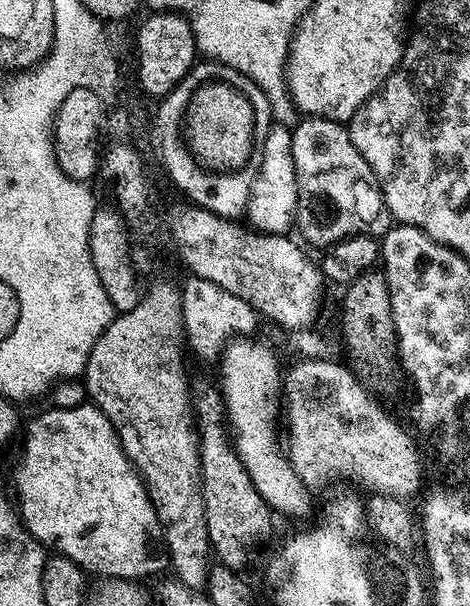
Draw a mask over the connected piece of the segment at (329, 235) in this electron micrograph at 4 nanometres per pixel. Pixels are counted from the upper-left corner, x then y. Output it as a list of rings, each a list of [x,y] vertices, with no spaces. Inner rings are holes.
[[[310,116],[301,119],[291,129],[291,134],[292,157],[296,171],[295,231],[300,231],[310,243],[317,244],[320,250],[347,240],[349,236],[383,238],[388,229],[393,227],[392,214],[384,205],[384,197],[376,185],[376,175],[370,170],[366,158],[358,154],[358,146],[354,146],[347,127],[338,120]]]

